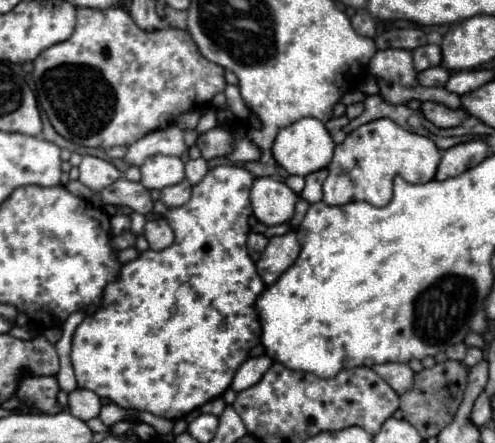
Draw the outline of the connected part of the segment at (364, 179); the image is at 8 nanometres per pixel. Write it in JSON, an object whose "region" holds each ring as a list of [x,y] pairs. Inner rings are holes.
{"region":[[[389,118],[373,120],[353,130],[345,142],[335,148],[335,156],[327,166],[329,176],[323,182],[323,202],[343,206],[351,200],[365,200],[373,206],[385,206],[392,198],[395,176],[401,176],[409,184],[425,184],[433,180],[439,160],[441,152],[429,138],[403,130]]]}

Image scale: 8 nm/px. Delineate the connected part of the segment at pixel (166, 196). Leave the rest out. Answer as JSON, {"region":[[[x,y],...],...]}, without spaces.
{"region":[[[181,180],[179,184],[173,184],[173,186],[167,186],[161,190],[161,202],[169,208],[185,204],[189,200],[189,196],[191,196],[191,184],[187,180]]]}

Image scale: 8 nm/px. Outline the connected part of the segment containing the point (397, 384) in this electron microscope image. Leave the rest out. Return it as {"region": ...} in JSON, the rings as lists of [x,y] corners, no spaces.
{"region":[[[387,362],[387,364],[377,364],[377,366],[373,366],[373,370],[375,370],[397,394],[409,390],[409,384],[413,384],[413,370],[409,368],[409,364],[403,364],[403,362]]]}

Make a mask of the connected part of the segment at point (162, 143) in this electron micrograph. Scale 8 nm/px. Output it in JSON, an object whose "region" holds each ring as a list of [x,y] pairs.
{"region":[[[169,126],[165,130],[155,130],[131,144],[129,152],[125,154],[125,160],[133,166],[141,166],[145,158],[153,154],[181,156],[183,152],[187,152],[187,144],[183,142],[183,130],[177,126]]]}

